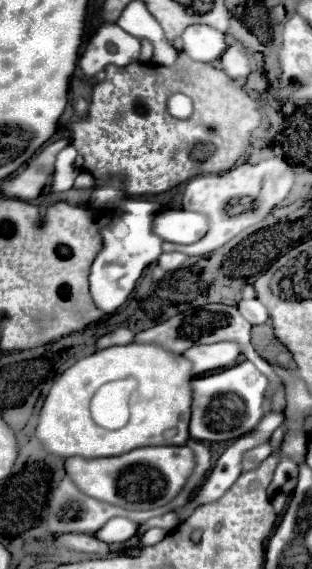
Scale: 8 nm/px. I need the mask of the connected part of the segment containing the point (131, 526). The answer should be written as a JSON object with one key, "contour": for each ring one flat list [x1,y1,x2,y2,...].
{"contour":[[111,518,109,522,111,522,109,526,109,544,111,546,125,544,139,532,139,526,127,518]]}

